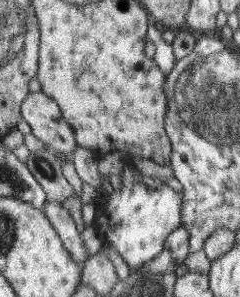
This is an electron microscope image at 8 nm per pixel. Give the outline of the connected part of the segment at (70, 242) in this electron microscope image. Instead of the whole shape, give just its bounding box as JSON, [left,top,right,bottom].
[43,200,91,269]

